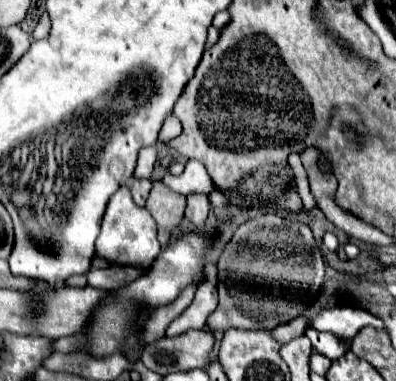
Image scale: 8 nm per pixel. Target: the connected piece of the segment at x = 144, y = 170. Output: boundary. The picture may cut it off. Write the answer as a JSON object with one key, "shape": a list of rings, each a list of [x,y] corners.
{"shape":[[[143,148],[143,152],[139,152],[139,160],[137,160],[137,168],[135,168],[135,178],[149,178],[153,172],[153,164],[155,164],[157,152],[155,148]]]}

